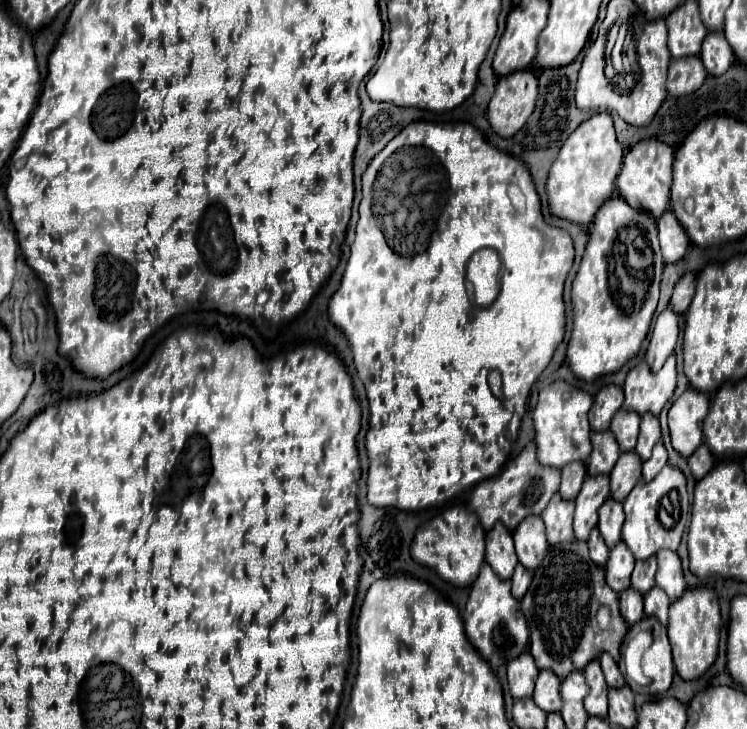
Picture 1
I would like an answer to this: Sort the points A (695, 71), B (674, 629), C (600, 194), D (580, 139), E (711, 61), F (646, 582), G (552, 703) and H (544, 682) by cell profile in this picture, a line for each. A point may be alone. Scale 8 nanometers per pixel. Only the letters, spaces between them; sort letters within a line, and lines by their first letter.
A
B
C D
E
F
G H

